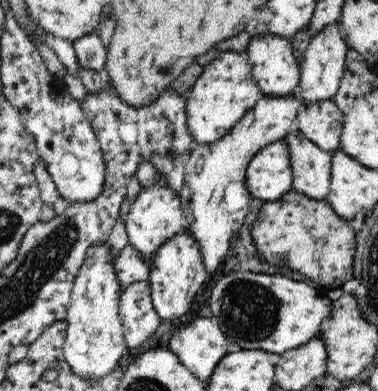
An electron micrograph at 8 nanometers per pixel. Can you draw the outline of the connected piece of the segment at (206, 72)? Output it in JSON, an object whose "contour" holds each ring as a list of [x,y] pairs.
{"contour":[[[224,52],[204,68],[186,97],[188,130],[196,144],[206,145],[224,137],[263,96],[253,79],[247,53]]]}

